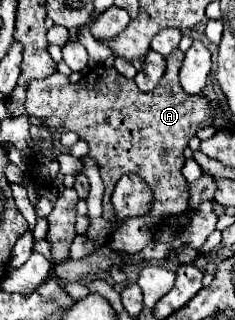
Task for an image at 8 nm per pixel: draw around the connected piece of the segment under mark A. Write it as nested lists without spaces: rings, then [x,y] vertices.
[[[175,49],[169,57],[167,57],[167,71],[161,77],[161,83],[149,91],[143,93],[139,91],[139,87],[135,85],[133,79],[123,77],[115,67],[103,67],[97,65],[93,67],[79,83],[69,83],[69,79],[61,73],[53,73],[51,77],[45,79],[35,79],[27,83],[27,99],[25,99],[25,109],[29,115],[33,117],[41,117],[45,119],[45,127],[49,131],[55,129],[63,129],[63,131],[75,131],[83,141],[89,143],[89,155],[93,159],[99,161],[101,165],[101,179],[105,183],[105,195],[103,195],[103,217],[105,219],[113,219],[113,205],[111,205],[111,193],[115,183],[121,179],[121,175],[125,173],[137,173],[141,175],[149,187],[155,193],[155,201],[153,201],[153,209],[147,217],[137,217],[131,221],[123,221],[119,225],[119,229],[111,235],[109,239],[109,247],[117,249],[117,251],[125,251],[125,253],[139,253],[151,239],[153,233],[151,229],[169,215],[179,215],[187,209],[187,201],[189,201],[189,187],[185,177],[181,175],[185,157],[183,157],[183,149],[187,147],[187,141],[191,137],[195,137],[195,133],[207,125],[211,125],[211,115],[217,109],[211,101],[207,101],[205,97],[197,95],[187,95],[181,85],[179,85],[179,67],[183,63],[183,53],[179,49]]]

